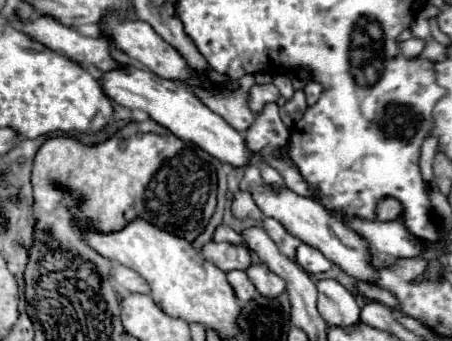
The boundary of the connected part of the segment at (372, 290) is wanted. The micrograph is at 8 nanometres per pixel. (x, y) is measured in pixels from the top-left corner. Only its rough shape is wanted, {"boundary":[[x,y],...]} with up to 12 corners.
{"boundary":[[359,280],[357,292],[399,310],[399,300],[379,284]]}

